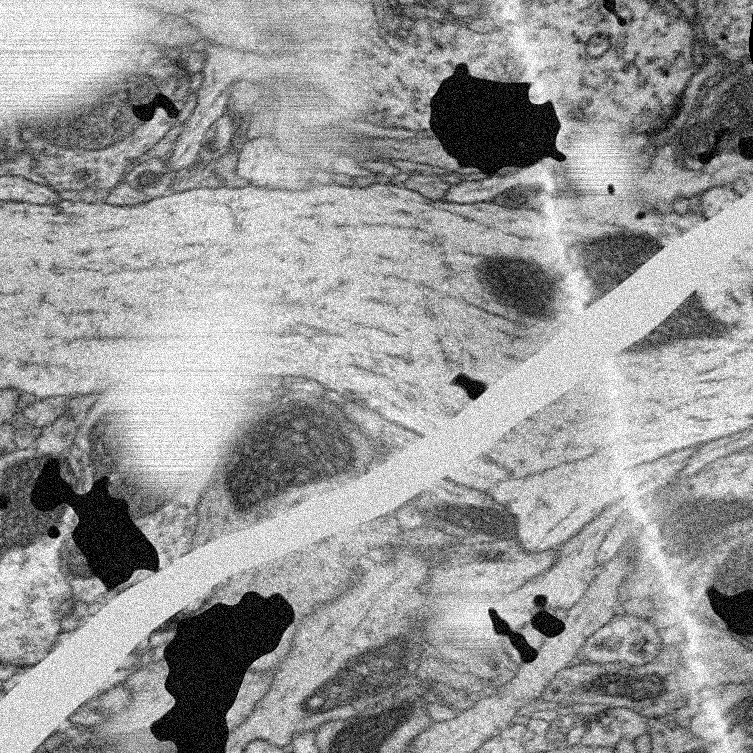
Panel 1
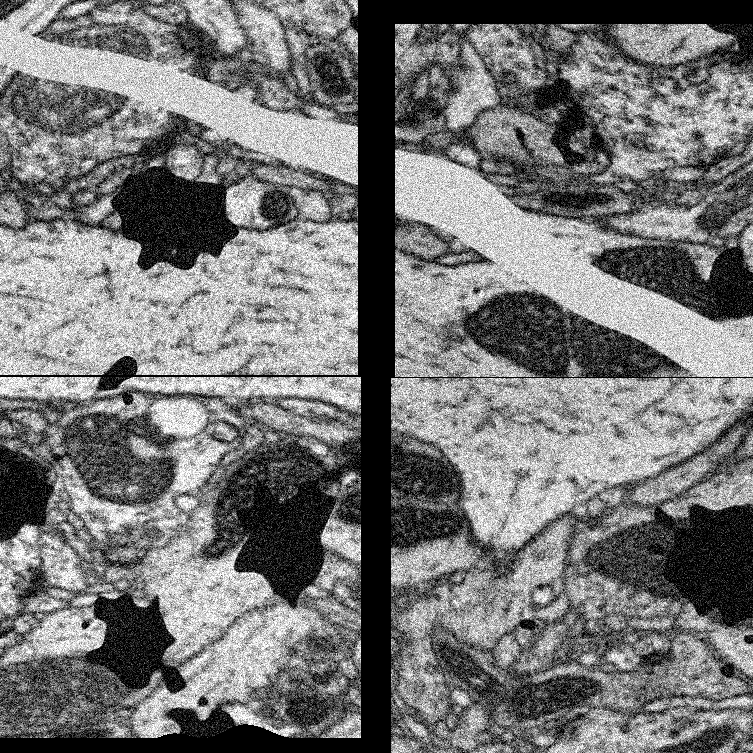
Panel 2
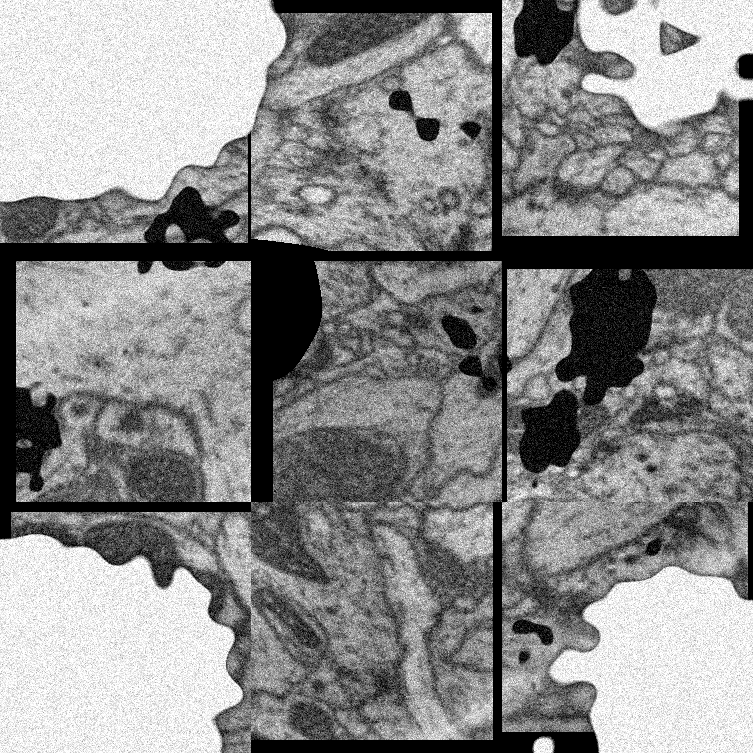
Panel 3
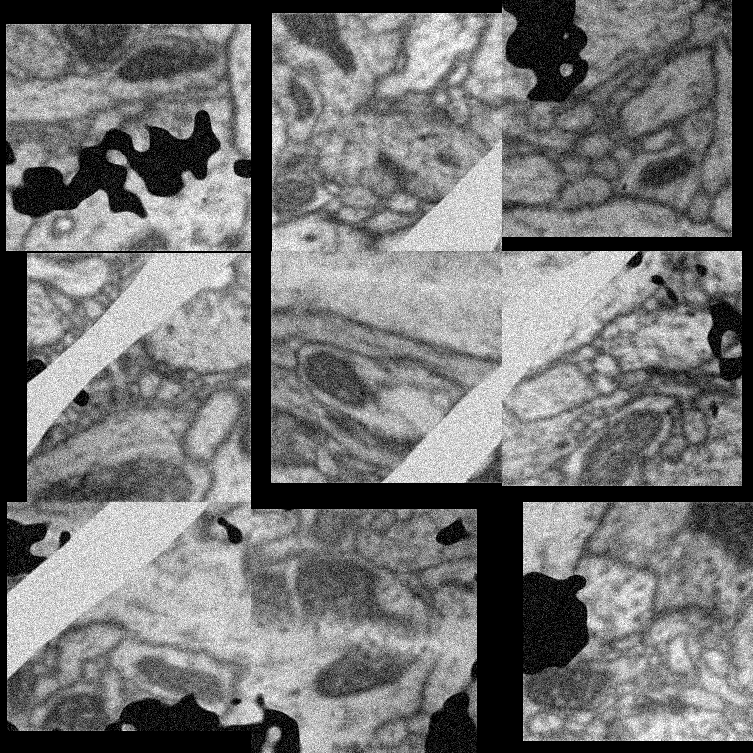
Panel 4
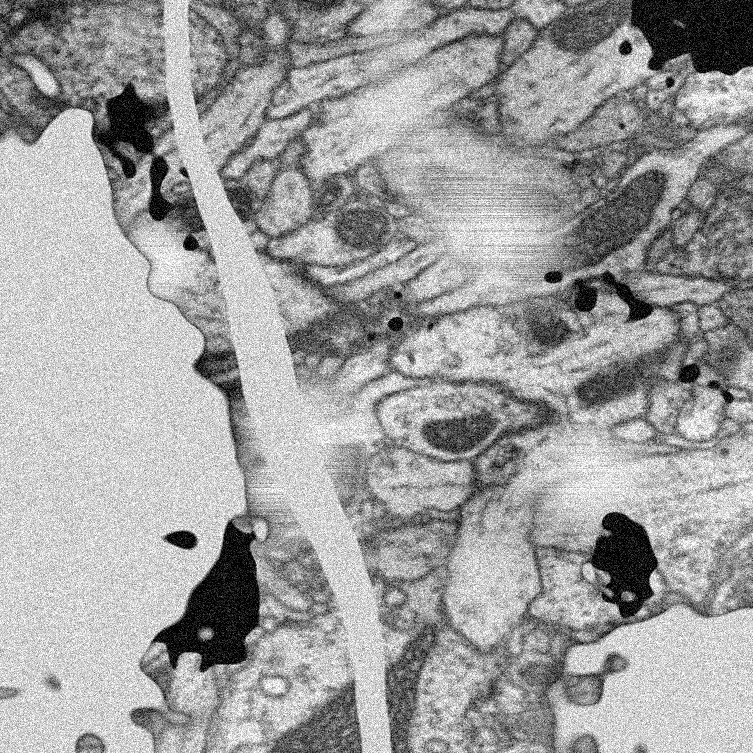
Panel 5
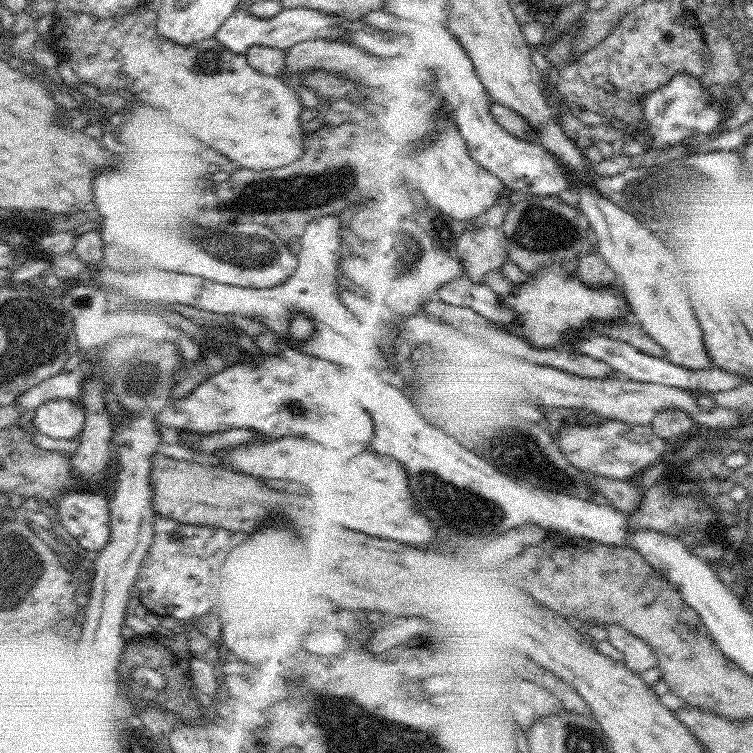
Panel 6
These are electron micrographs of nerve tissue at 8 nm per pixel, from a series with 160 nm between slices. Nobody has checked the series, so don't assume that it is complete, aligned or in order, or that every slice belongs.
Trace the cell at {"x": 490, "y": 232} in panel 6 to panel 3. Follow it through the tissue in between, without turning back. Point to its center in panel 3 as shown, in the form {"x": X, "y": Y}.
{"x": 272, "y": 670}

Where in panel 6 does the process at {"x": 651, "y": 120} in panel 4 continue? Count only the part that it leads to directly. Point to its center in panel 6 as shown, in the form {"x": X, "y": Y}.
{"x": 484, "y": 21}

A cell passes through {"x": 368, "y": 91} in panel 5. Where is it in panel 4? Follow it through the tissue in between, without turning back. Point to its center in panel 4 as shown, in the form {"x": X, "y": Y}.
{"x": 432, "y": 41}

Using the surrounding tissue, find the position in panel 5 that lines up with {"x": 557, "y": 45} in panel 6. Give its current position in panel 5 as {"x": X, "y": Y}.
{"x": 211, "y": 39}

